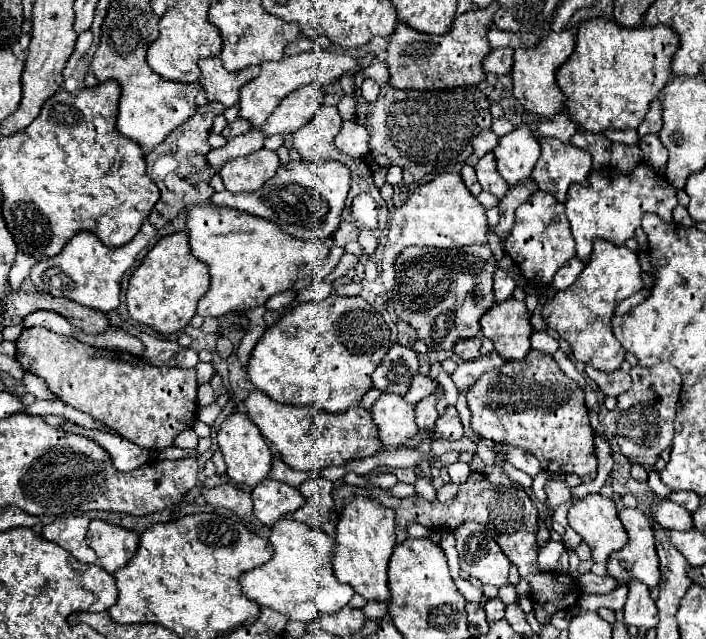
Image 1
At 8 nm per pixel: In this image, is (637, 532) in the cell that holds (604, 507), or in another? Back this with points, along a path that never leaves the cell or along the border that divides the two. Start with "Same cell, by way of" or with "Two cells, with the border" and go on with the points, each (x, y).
Two cells, with the border (607, 565), (610, 554), (621, 550), (627, 542), (626, 531), (618, 518), (619, 511)

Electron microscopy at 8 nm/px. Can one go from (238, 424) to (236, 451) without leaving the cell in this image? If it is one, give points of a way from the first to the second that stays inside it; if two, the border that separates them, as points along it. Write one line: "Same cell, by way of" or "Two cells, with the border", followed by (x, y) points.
Same cell, by way of (237, 438)

